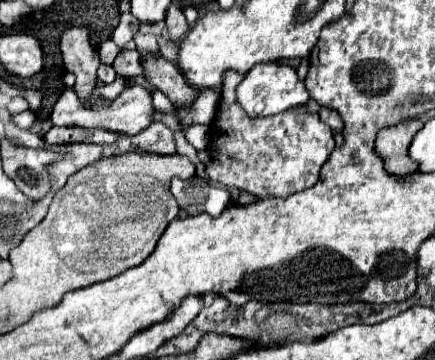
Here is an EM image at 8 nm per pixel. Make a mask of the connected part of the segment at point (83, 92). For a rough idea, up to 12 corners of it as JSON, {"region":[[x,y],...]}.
{"region":[[69,28],[59,40],[63,62],[87,104],[95,88],[97,50],[91,28]]}

